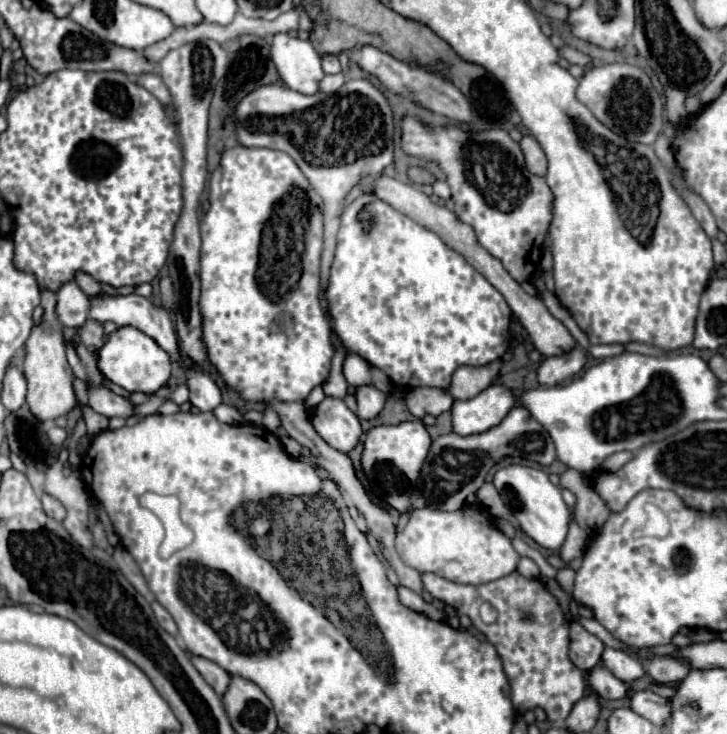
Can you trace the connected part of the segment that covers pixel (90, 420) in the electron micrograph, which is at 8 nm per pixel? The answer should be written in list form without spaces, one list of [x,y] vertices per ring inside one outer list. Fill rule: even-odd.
[[[84,407],[82,411],[84,411],[84,421],[86,421],[86,427],[88,427],[90,435],[98,435],[108,427],[108,419],[94,413],[90,407]]]

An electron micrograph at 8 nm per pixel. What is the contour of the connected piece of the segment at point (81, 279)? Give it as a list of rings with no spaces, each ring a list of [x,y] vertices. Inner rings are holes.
[[[76,275],[76,283],[78,287],[88,295],[88,297],[96,297],[102,293],[102,287],[98,281],[90,279],[90,275]]]

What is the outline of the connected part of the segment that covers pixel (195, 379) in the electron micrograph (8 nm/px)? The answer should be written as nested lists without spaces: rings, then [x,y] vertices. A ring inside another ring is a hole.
[[[188,369],[188,389],[190,389],[190,403],[198,411],[214,411],[222,403],[222,393],[216,381],[206,375],[204,371]]]

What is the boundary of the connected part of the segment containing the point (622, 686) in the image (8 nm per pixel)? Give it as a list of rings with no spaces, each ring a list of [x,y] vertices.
[[[594,667],[590,671],[590,685],[602,699],[624,699],[630,691],[630,683],[620,681],[606,667]]]

